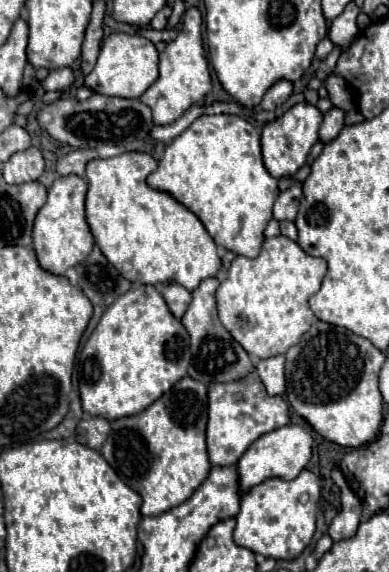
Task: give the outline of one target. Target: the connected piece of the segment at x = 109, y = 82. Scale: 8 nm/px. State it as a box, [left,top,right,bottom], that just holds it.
[85,33,159,99]

